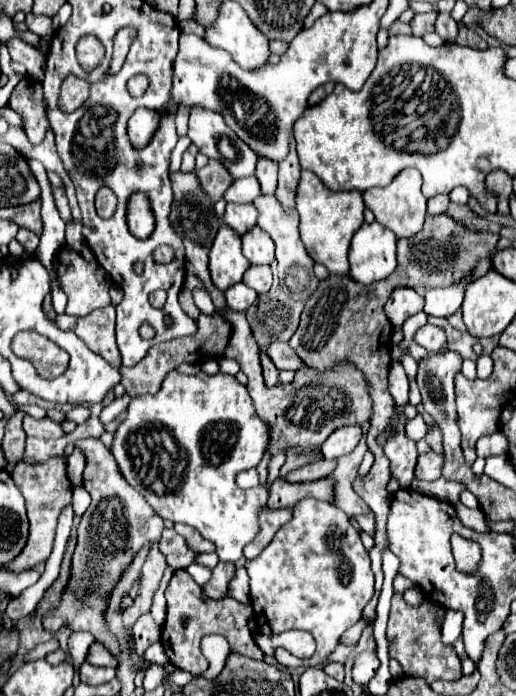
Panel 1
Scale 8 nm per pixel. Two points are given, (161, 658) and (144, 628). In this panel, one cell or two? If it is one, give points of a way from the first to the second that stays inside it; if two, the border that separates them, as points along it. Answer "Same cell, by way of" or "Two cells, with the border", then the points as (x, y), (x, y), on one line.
Two cells, with the border (142, 658), (145, 651), (160, 639)

